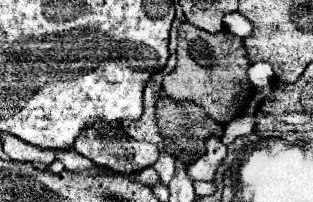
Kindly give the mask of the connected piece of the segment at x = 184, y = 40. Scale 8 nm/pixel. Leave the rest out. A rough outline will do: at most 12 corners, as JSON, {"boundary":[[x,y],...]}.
{"boundary":[[179,25],[163,91],[221,125],[251,95],[243,39]]}

